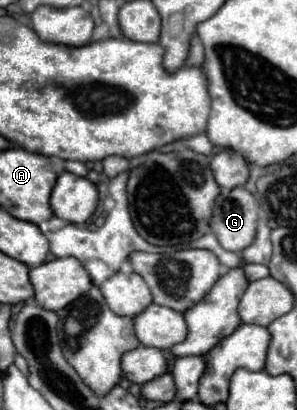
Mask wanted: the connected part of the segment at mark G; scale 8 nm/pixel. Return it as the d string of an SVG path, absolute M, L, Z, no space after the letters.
M222 189L214 203L210 231L218 237L224 249L240 253L256 235L258 211L260 205L248 189Z

